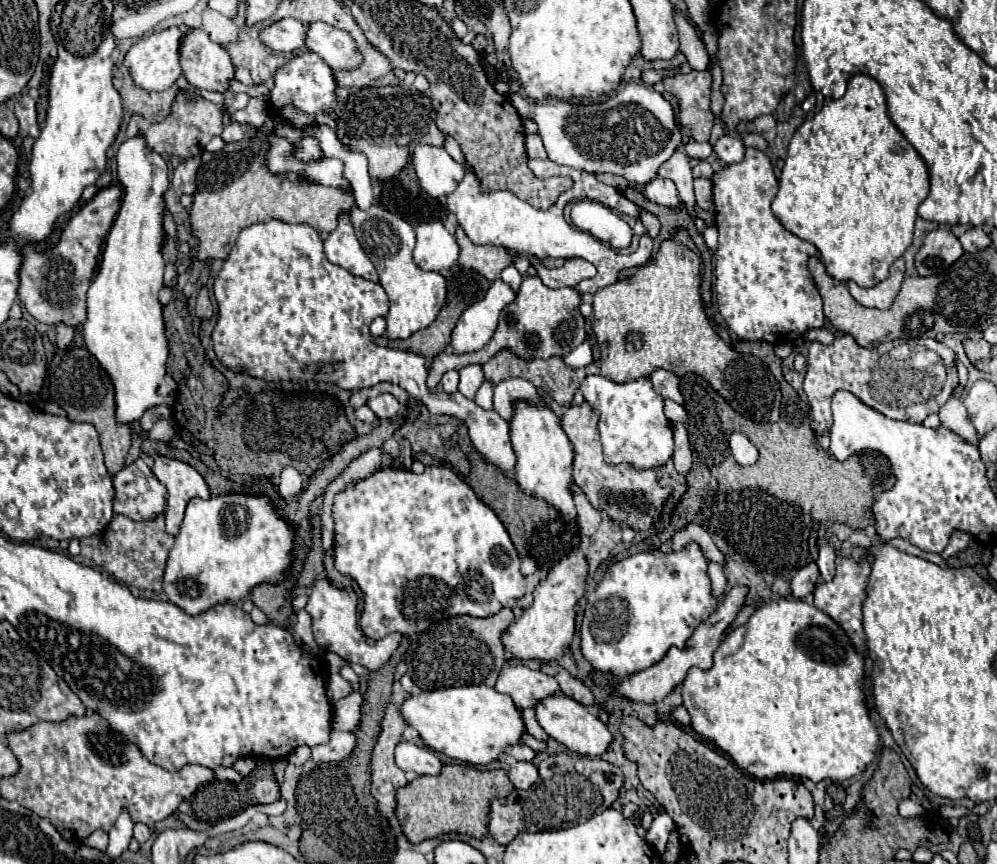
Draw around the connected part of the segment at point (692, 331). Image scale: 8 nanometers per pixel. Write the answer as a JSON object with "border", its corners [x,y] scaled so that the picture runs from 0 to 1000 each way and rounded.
{"border":[[[666,277],[662,281],[662,291],[650,302],[650,307],[640,311],[634,321],[618,325],[598,337],[594,355],[596,355],[594,381],[598,385],[604,409],[602,416],[604,436],[610,436],[618,443],[630,443],[642,436],[650,436],[658,427],[668,427],[678,434],[698,432],[706,436],[714,446],[714,450],[720,453],[742,480],[748,480],[758,490],[780,487],[784,457],[778,436],[772,432],[770,422],[764,416],[756,411],[738,409],[718,388],[718,383],[710,374],[702,344],[702,297],[684,281]]]}

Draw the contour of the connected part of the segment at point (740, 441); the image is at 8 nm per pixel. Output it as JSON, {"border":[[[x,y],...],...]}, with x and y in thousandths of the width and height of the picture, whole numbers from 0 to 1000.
{"border":[[[734,501],[731,516],[736,531],[743,539],[754,538],[760,531],[760,520],[744,501]]]}

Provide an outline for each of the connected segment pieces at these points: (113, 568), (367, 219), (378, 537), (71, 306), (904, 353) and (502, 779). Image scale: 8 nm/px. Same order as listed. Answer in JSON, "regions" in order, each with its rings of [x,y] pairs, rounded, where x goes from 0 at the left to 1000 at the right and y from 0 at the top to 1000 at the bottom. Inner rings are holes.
{"regions":[[[[114,596],[112,605],[104,615],[100,631],[94,638],[94,652],[108,661],[118,675],[138,682],[150,682],[162,686],[162,666],[169,649],[169,638],[175,628],[175,622],[164,615],[164,598],[154,603],[132,603],[124,596]]],[[[373,237],[369,244],[353,240],[351,251],[361,284],[375,304],[381,321],[381,330],[391,344],[391,360],[387,365],[387,388],[391,392],[407,392],[413,385],[427,381],[437,369],[439,360],[447,348],[447,323],[441,316],[423,314],[415,307],[413,291],[417,274],[413,260],[403,251],[393,249],[381,237]]],[[[427,541],[423,550],[381,543],[371,554],[349,561],[347,568],[337,573],[335,603],[337,659],[357,670],[365,686],[361,726],[371,740],[383,740],[395,730],[403,735],[421,733],[429,728],[433,716],[455,712],[493,714],[512,693],[522,693],[528,686],[522,647],[504,603],[473,571],[471,561],[455,545],[445,545],[445,541]],[[411,603],[417,603],[415,617],[411,615]]],[[[110,214],[100,219],[96,228],[88,233],[64,263],[62,279],[46,293],[34,293],[30,284],[22,284],[24,307],[20,311],[18,344],[34,369],[50,376],[68,374],[72,378],[84,374],[86,337],[90,332],[90,323],[94,318],[104,274],[108,272],[116,244],[120,242],[120,228],[122,228],[120,216]]],[[[845,388],[835,399],[814,397],[810,404],[810,429],[808,429],[808,439],[806,439],[806,455],[810,457],[818,501],[832,499],[832,494],[835,494],[832,464],[835,464],[837,453],[841,453],[841,450],[855,453],[863,464],[867,464],[869,469],[887,478],[893,485],[925,490],[933,478],[941,478],[941,473],[949,466],[949,462],[959,450],[959,446],[961,446],[961,434],[959,434],[957,406],[953,406],[951,402],[947,402],[945,397],[941,397],[937,392],[899,392],[899,395],[885,397],[877,404],[867,404],[859,397],[859,392],[855,388]]],[[[449,883],[443,885],[441,897],[417,899],[397,916],[397,946],[411,976],[421,976],[453,962],[481,971],[489,964],[491,927],[497,922],[510,922],[514,913],[516,911],[506,890],[481,892],[473,885]]]]}

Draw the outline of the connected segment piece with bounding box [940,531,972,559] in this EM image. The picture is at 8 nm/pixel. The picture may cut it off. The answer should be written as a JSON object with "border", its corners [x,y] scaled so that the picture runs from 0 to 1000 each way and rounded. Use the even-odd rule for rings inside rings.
{"border":[[[957,615],[955,617],[955,622],[953,622],[953,628],[949,631],[949,635],[943,640],[943,645],[945,647],[951,647],[951,645],[955,645],[955,642],[959,642],[961,638],[967,638],[971,631],[973,631],[973,619],[971,617],[967,617],[967,615]]]}

